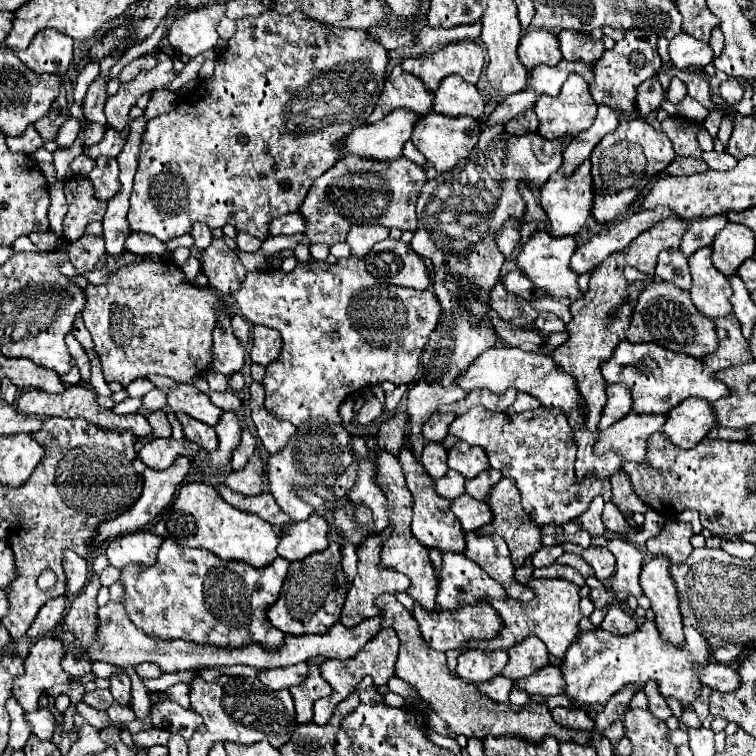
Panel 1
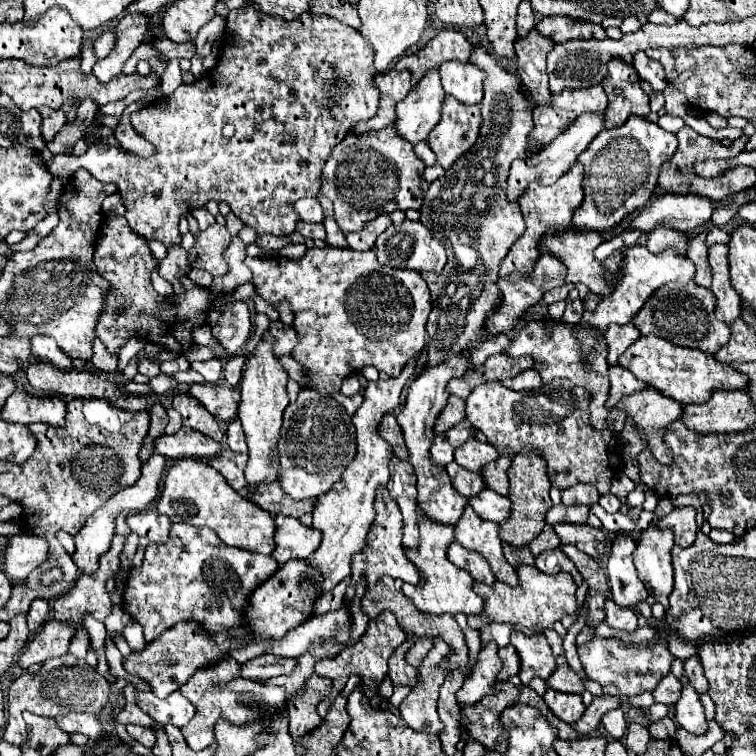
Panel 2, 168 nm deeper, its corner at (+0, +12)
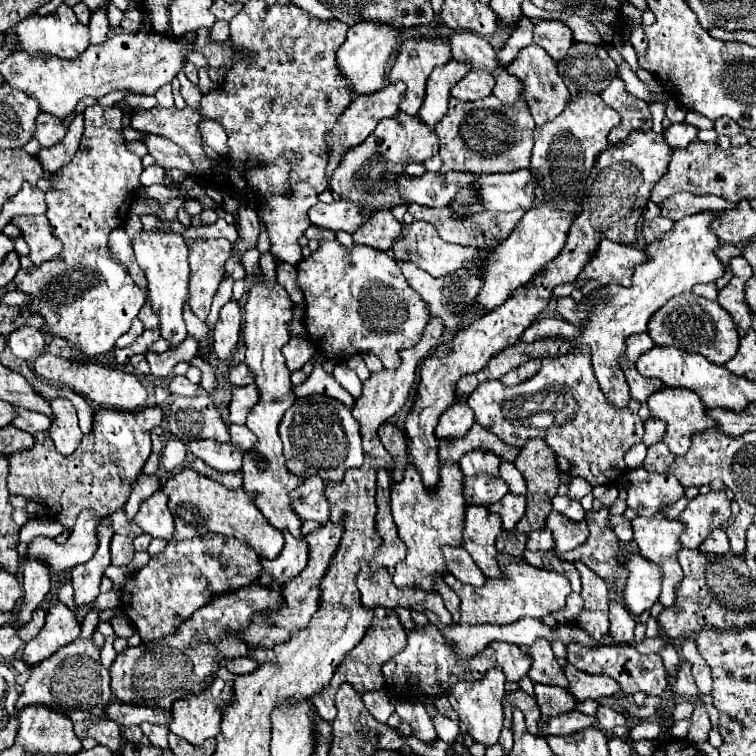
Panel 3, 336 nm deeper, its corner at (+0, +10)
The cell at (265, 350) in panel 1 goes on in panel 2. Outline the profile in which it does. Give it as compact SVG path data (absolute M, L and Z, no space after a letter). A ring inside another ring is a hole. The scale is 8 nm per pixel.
M274 320L274 322L270 322L268 332L270 332L270 336L274 336L274 356L286 356L294 350L298 338L296 338L296 332L292 326L288 326L280 320Z

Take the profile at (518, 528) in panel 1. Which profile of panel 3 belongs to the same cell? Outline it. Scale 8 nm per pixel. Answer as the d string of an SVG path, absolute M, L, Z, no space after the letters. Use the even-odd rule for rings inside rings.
M534 438L530 442L526 442L516 458L516 468L524 474L526 478L526 484L528 484L528 492L526 492L526 512L524 516L520 518L520 522L516 524L514 532L524 532L524 534L530 534L534 530L542 530L546 526L546 518L548 514L552 512L552 498L556 496L556 490L560 486L560 468L558 468L558 462L556 462L556 456L554 456L554 450L550 452L548 446L544 446L544 442L540 438Z

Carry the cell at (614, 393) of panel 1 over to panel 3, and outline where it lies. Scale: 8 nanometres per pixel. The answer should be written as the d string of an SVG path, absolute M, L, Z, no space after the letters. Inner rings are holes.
M620 356L620 366L626 374L626 382L630 386L630 396L636 398L638 402L646 402L646 398L650 398L650 394L664 388L664 382L660 382L658 378L646 378L646 376L638 374L634 362L630 362L626 356Z

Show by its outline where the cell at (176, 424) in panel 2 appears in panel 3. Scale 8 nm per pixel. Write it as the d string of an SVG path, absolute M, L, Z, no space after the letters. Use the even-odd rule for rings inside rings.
M170 438L166 442L166 448L164 448L164 454L162 454L162 464L168 472L174 472L178 470L182 464L184 464L184 458L186 458L186 444L178 438Z

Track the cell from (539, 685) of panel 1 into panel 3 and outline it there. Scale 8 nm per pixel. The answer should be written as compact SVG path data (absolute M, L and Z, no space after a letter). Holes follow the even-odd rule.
M568 664L564 668L564 674L570 682L570 694L576 700L598 700L602 696L614 696L620 694L620 686L618 682L614 682L614 678L604 676L604 674L584 674L580 670L576 670L572 664Z

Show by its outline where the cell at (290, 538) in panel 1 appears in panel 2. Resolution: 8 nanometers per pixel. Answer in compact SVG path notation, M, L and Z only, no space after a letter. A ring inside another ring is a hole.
M276 516L276 550L272 558L282 566L292 558L308 558L320 544L322 532L314 526L302 524L298 518Z

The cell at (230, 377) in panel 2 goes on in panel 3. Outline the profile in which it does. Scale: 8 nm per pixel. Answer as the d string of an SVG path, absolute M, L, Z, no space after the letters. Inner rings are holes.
M238 364L236 368L230 370L230 382L234 386L246 386L254 384L254 378L250 378L250 370L246 370L246 364Z

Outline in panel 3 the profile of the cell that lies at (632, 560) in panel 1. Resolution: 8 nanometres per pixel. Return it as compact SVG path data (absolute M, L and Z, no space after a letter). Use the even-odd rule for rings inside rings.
M630 556L624 562L628 570L628 584L624 590L624 602L634 616L652 608L662 590L662 570L654 562L646 562L642 556Z

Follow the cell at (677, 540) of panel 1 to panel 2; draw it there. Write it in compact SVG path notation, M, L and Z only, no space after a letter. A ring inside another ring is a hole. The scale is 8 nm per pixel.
M684 506L684 508L674 508L668 516L660 518L656 528L670 528L674 532L674 542L676 546L692 546L696 538L696 508Z

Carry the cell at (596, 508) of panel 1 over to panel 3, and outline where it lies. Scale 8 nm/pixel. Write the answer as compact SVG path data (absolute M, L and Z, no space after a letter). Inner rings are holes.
M572 478L570 480L570 490L568 490L568 498L572 500L582 500L586 494L592 492L590 482L586 482L584 478Z

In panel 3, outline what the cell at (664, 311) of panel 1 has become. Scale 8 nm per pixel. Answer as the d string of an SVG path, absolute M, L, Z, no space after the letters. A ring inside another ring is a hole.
M684 292L668 300L650 320L648 334L656 346L676 346L686 352L698 352L714 364L726 364L738 352L740 336L730 314L712 300L700 298L694 292Z

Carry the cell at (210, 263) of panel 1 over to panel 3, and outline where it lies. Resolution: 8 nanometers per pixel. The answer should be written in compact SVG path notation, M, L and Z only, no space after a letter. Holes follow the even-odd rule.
M196 240L190 244L190 284L192 288L192 300L190 310L204 322L212 296L216 294L216 288L224 276L224 264L230 258L232 244L228 240Z

